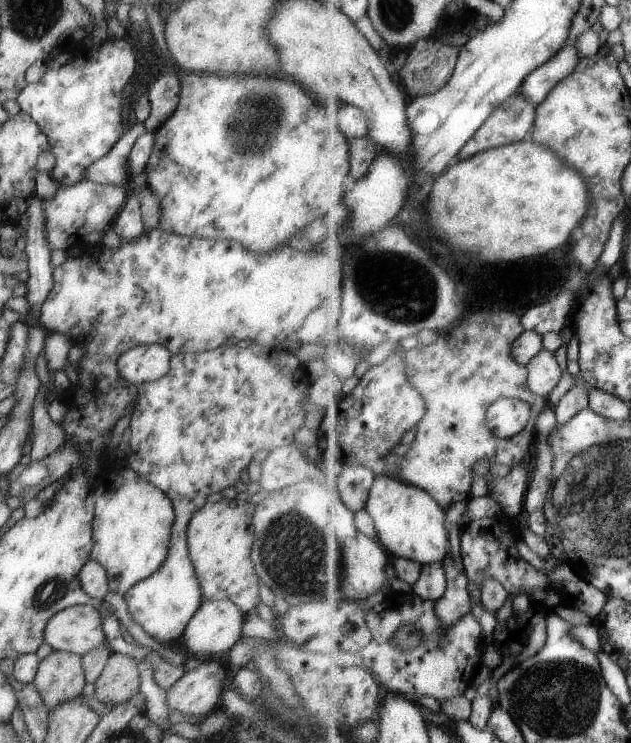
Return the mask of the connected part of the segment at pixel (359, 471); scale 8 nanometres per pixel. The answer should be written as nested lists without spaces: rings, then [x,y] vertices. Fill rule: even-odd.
[[[358,464],[337,466],[339,469],[339,488],[344,502],[355,512],[367,508],[371,490],[376,482],[376,472]]]

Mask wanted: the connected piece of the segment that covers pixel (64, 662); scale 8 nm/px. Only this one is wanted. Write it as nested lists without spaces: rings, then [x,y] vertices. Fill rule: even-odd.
[[[52,650],[44,658],[33,680],[49,710],[74,700],[86,686],[83,657],[72,652]]]

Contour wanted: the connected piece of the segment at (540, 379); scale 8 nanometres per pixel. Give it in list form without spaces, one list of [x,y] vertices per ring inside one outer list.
[[[543,350],[529,364],[530,374],[528,385],[536,394],[547,397],[562,382],[562,366],[558,364],[556,353]]]

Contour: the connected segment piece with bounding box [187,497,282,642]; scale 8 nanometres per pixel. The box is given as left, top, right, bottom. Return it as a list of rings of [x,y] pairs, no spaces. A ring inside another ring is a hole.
[[[223,498],[216,503],[207,502],[194,512],[188,523],[187,545],[196,576],[202,589],[202,602],[231,600],[244,613],[243,636],[264,638],[276,642],[282,636],[276,624],[268,624],[258,616],[258,604],[262,602],[259,578],[252,562],[255,499],[247,501]]]

